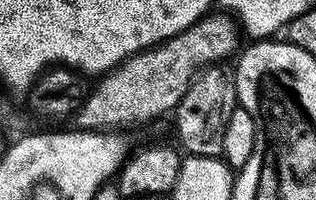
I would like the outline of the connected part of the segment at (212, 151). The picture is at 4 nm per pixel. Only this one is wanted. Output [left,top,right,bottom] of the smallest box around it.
[174,65,239,158]

